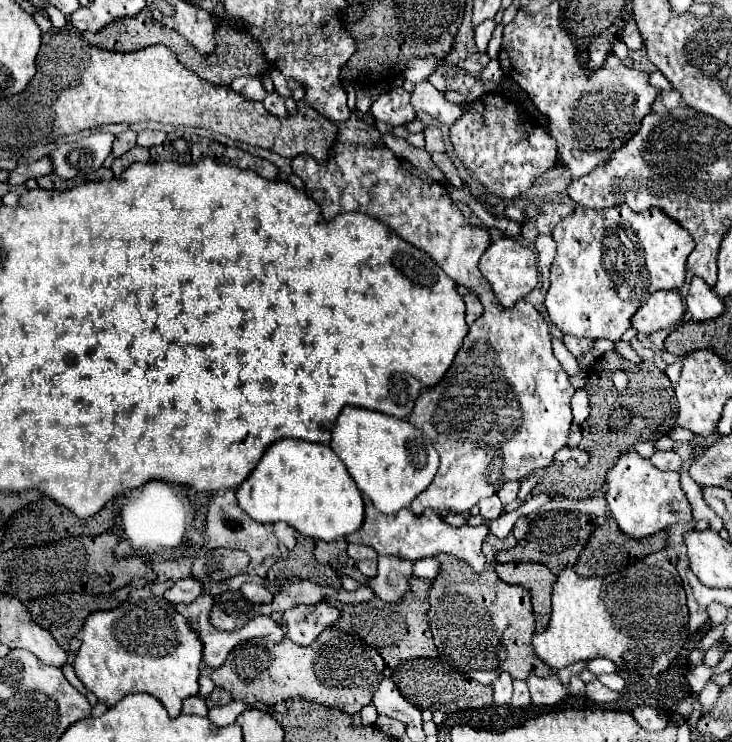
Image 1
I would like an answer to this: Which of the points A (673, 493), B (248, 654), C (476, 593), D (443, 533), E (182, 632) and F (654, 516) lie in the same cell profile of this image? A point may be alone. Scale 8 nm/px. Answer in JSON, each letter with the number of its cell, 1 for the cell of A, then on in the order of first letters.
{"A":1,"B":2,"C":3,"D":4,"E":5,"F":1}

